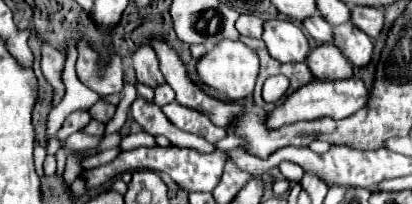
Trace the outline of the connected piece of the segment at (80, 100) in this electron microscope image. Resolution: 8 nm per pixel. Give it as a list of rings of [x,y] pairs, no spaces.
[[[70,39],[67,43],[67,63],[65,63],[65,73],[63,73],[63,81],[65,81],[67,91],[65,91],[63,101],[55,109],[51,109],[51,113],[49,113],[47,141],[57,135],[57,131],[63,125],[63,121],[67,119],[67,115],[71,115],[73,111],[81,111],[81,109],[89,111],[89,107],[101,99],[95,91],[91,91],[89,87],[85,87],[79,81],[79,77],[75,73],[77,57],[76,43],[73,39]]]

